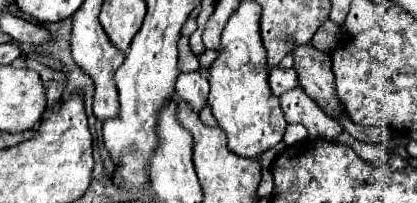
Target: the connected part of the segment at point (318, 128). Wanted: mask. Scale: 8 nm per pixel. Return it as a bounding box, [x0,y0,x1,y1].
[279,87,343,139]

